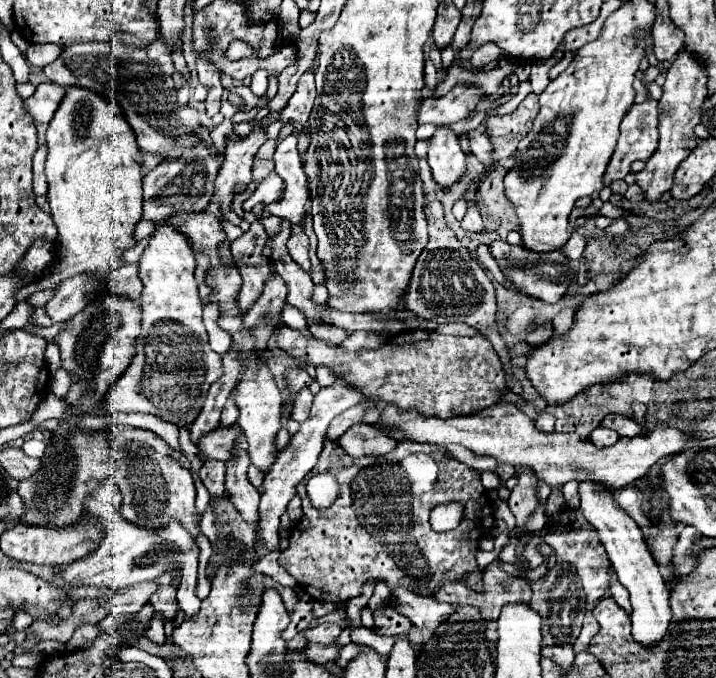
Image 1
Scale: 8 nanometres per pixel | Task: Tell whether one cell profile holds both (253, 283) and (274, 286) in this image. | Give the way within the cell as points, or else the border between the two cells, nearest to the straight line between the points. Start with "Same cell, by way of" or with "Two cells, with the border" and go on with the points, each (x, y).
Two cells, with the border (244, 312), (248, 312), (249, 307), (252, 307), (256, 303), (256, 300), (261, 296), (265, 281), (271, 276), (271, 273), (273, 271)

